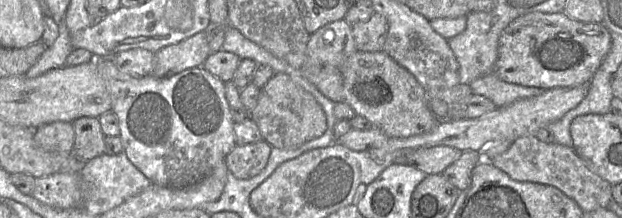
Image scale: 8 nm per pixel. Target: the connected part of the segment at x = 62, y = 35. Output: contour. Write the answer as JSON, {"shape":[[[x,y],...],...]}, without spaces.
{"shape":[[[64,19],[59,23],[59,36],[50,47],[47,47],[38,61],[26,72],[27,78],[38,77],[49,70],[65,66],[68,55],[73,51],[71,36]]]}

